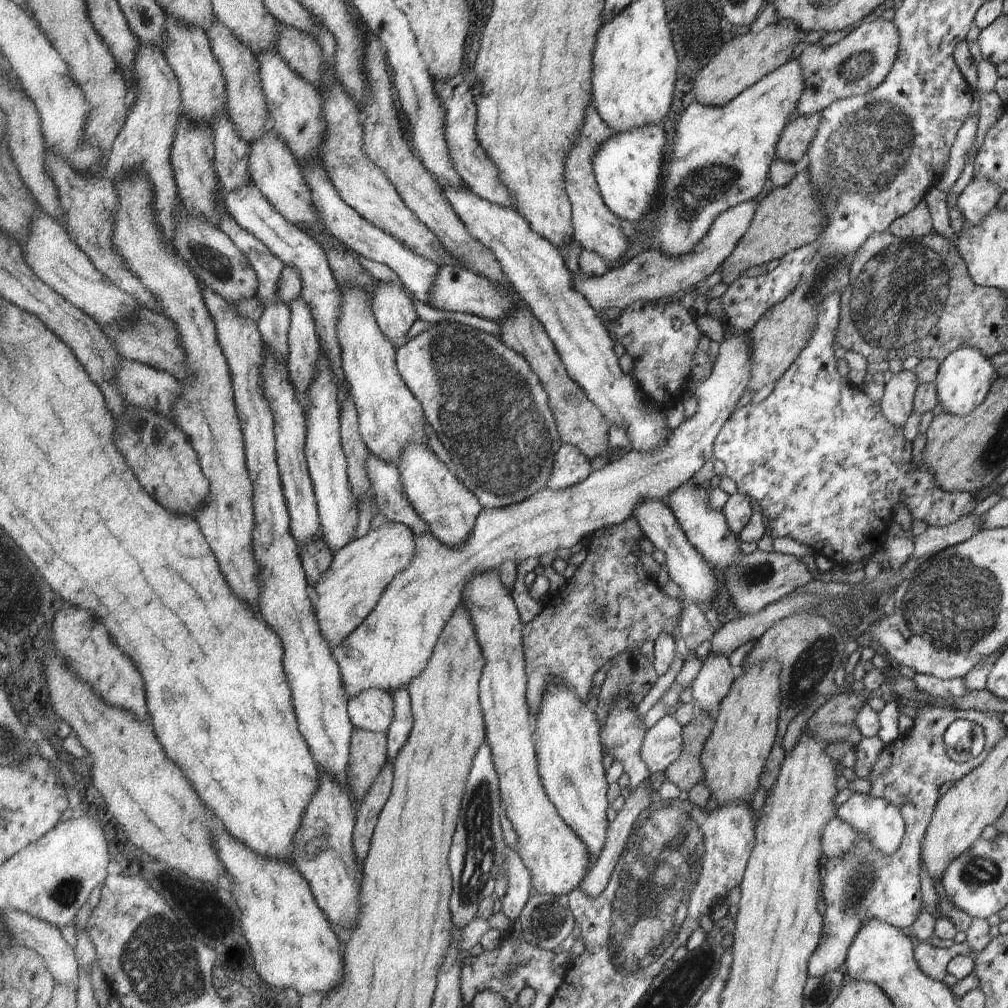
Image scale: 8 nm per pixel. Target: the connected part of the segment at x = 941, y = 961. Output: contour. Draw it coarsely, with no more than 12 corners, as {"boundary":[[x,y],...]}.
{"boundary":[[925,941],[913,947],[919,970],[941,982],[948,960],[976,954],[962,943],[948,948]]}

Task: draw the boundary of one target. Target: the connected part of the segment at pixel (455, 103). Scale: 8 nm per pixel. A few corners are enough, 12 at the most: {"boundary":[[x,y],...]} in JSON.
{"boundary":[[461,74],[437,92],[455,168],[481,198],[518,212],[479,140],[478,104]]}

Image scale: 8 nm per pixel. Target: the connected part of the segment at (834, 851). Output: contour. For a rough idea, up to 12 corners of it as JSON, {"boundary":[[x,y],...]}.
{"boundary":[[839,817],[821,831],[825,859],[842,857],[858,832]]}

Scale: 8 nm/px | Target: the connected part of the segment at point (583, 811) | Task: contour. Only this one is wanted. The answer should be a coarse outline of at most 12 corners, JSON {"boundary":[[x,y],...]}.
{"boundary":[[551,681],[533,719],[539,774],[599,858],[610,803],[595,708]]}

